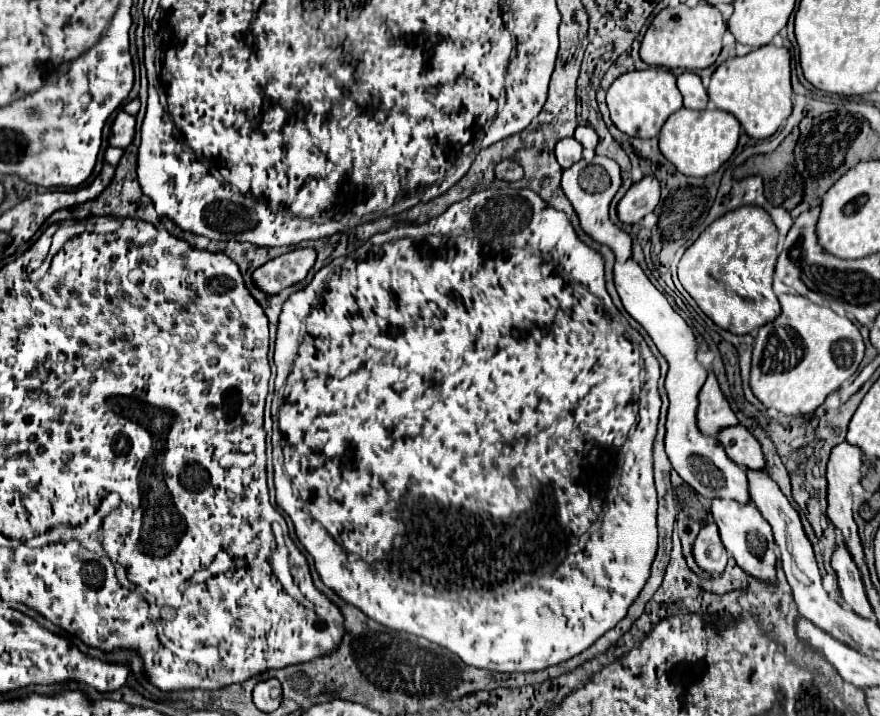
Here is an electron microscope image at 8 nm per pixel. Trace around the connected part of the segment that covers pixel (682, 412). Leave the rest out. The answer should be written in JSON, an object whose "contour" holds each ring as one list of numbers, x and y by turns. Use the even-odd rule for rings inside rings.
{"contour":[[628,259,624,263,618,261,614,263,614,287,622,299,624,309,646,329,646,333,650,335,650,339,654,341,654,345,670,365,664,381,668,401,670,401,664,447,670,465,690,487,694,487,706,499,722,497,722,499,734,499,738,503,750,501,746,471,742,471,740,465,728,459,728,455,722,451,722,445,718,443,716,437,706,437,704,433,700,433,696,425,698,391,706,381,706,369,696,361,698,343,694,339,692,329,670,307,666,297,652,285,652,281,646,277,642,267,634,259]]}

